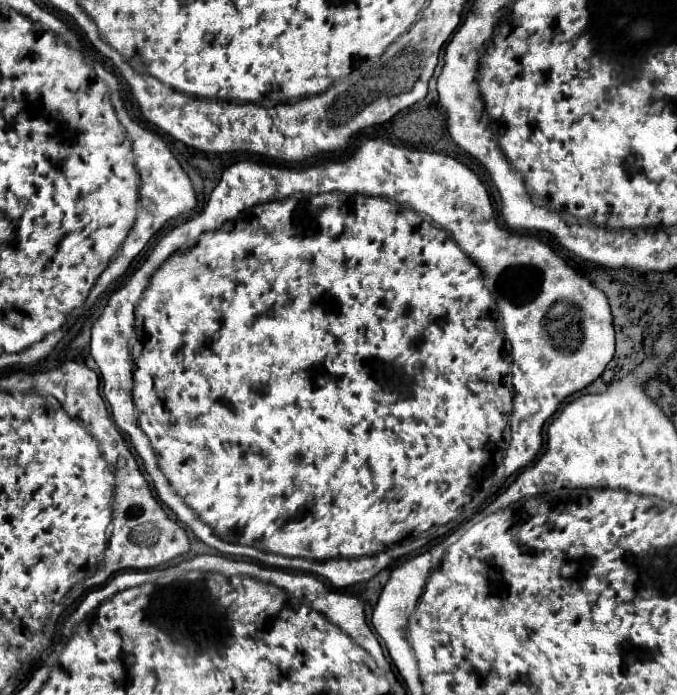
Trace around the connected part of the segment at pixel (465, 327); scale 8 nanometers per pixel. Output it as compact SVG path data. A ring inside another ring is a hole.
M365 139L365 141L363 141L363 143L361 143L361 144L360 144L360 146L359 146L359 147L358 147L358 148L357 148L357 149L356 149L356 150L354 150L354 152L353 152L353 153L352 153L352 154L350 154L350 155L349 155L349 156L347 156L347 157L346 157L346 158L343 158L343 159L341 159L341 161L327 161L327 163L321 163L321 165L311 165L311 166L307 166L307 167L288 167L288 166L284 166L284 165L271 165L271 163L257 163L257 161L239 161L239 163L235 163L235 165L231 165L231 167L227 167L227 169L225 169L225 171L223 171L223 177L221 177L221 181L219 181L219 185L217 185L217 187L215 187L215 189L213 189L213 193L211 193L211 197L209 197L209 203L207 203L207 207L205 207L205 211L203 211L203 213L201 213L201 215L197 215L197 217L193 217L193 219L189 219L189 221L187 221L187 223L183 223L183 225L179 225L179 227L175 227L175 229L171 229L171 231L167 231L167 233L165 233L165 235L163 235L163 237L161 237L161 241L159 241L159 243L157 243L157 245L155 245L155 249L153 249L153 253L151 253L151 255L149 255L149 259L147 259L147 261L145 261L145 263L143 263L143 265L141 265L141 267L139 267L139 269L137 269L137 271L135 271L135 273L133 273L133 275L131 275L131 277L129 277L129 279L127 279L127 281L125 281L125 285L123 285L123 287L121 287L121 289L117 289L117 291L115 291L115 293L113 293L113 295L111 295L111 297L109 297L109 303L107 303L107 307L105 307L105 309L103 309L103 313L101 313L101 317L99 317L99 319L97 319L97 321L95 321L95 325L93 325L93 331L91 331L91 357L93 357L93 359L95 359L95 363L97 363L97 367L99 367L99 371L101 371L101 376L100 376L100 374L99 374L99 373L98 373L98 372L96 372L96 373L97 373L97 374L98 374L98 376L99 376L99 378L100 378L100 382L101 382L101 383L100 383L100 386L101 386L101 395L102 395L102 396L103 396L103 395L105 395L105 398L104 398L104 397L103 397L103 399L104 399L104 402L105 402L105 404L106 404L106 407L107 407L107 410L108 410L108 412L109 412L109 413L110 413L110 414L111 414L111 417L112 417L112 415L113 415L113 417L112 417L112 420L113 420L113 423L115 423L115 425L117 425L117 429L119 429L119 431L121 431L121 434L122 434L122 435L123 435L123 436L124 436L124 437L125 437L125 439L126 439L126 441L128 441L128 442L127 442L127 443L129 443L129 446L130 446L130 449L134 449L134 448L133 448L133 447L135 447L135 450L131 450L131 452L132 452L132 454L133 454L133 455L134 455L134 456L135 456L135 458L136 458L136 459L137 459L137 462L138 462L138 463L139 463L139 464L142 464L142 463L143 463L143 467L145 467L145 473L147 473L147 475L149 475L149 477L151 477L151 481L153 481L153 485L155 485L155 491L157 491L157 495L159 495L159 499L161 499L161 501L163 501L163 503L165 503L165 504L163 504L163 503L162 503L162 502L161 502L161 501L160 501L160 500L159 500L159 499L158 499L158 498L157 498L157 497L156 497L156 499L157 499L157 501L159 501L159 502L160 502L160 503L161 503L161 504L162 504L162 505L163 505L163 509L164 509L164 511L165 511L165 508L166 508L166 506L165 506L165 505L167 505L167 507L171 507L171 509L173 509L173 513L175 513L175 515L177 515L177 519L179 519L179 521L181 521L181 523L185 523L185 525L187 525L187 527L189 527L189 529L191 529L191 531L193 531L193 533L195 533L195 535L194 535L194 534L193 534L193 535L188 535L188 534L187 534L187 536L188 536L188 538L189 538L189 540L190 540L190 545L191 545L191 548L190 548L190 551L189 551L189 552L188 552L188 553L186 553L186 554L184 554L184 555L181 555L181 556L178 556L178 557L176 557L176 558L174 558L174 559L172 559L172 560L171 560L171 561L168 561L168 562L166 562L166 563L164 563L164 564L163 564L163 565L161 565L161 566L159 566L159 567L155 567L155 568L153 568L153 569L144 569L144 570L139 570L139 569L137 569L137 570L131 570L131 569L129 569L129 570L124 570L124 571L121 571L121 572L118 572L118 573L123 573L123 579L127 579L127 583L131 583L131 579L139 579L139 585L135 585L135 587L129 587L129 589L131 589L131 591L137 591L137 595L139 595L139 605L141 605L141 607L143 607L143 613L144 613L144 609L145 609L145 608L146 608L146 607L147 607L147 606L148 606L148 605L149 605L149 603L150 603L150 601L151 601L151 599L152 599L152 595L151 595L151 593L153 593L153 587L155 587L155 585L157 585L157 583L161 583L161 585L165 585L165 583L170 583L170 582L171 582L171 581L174 581L174 580L186 580L186 581L197 581L197 580L199 580L199 579L205 579L205 580L206 580L206 582L207 582L207 587L208 587L208 589L209 589L209 590L210 590L210 591L211 591L211 593L213 593L213 595L217 595L217 579L221 579L221 573L215 573L215 575L214 575L214 576L211 576L211 572L212 572L212 573L213 573L213 571L181 571L181 569L179 569L179 567L177 567L177 565L179 565L179 563L181 563L181 561L185 561L185 559L193 559L193 557L196 557L196 556L197 556L197 555L221 555L221 554L216 554L216 553L215 553L215 554L214 554L214 553L213 553L213 552L212 552L212 549L211 549L211 548L209 548L209 547L213 547L213 549L217 549L217 551L221 551L221 553L225 553L225 555L235 555L235 557L247 557L247 559L253 559L253 561L259 561L259 563L263 563L263 565L269 565L269 567L279 567L279 569L293 569L293 571L303 571L303 573L313 573L313 575L321 575L321 577L325 577L325 579L329 579L329 581L331 581L331 585L333 585L333 587L339 587L339 589L341 589L341 587L349 587L349 585L355 585L355 583L363 583L363 581L369 581L369 579L373 579L373 577L375 577L375 575L377 575L377 573L379 573L379 571L383 571L383 569L385 569L385 567L389 567L389 565L391 565L391 563L393 563L393 561L395 561L395 559L399 559L399 557L403 557L403 555L409 555L409 553L411 553L411 551L413 551L413 543L409 543L409 545L397 545L397 543L403 543L403 539L405 539L405 537L407 537L407 539L411 539L411 537L415 537L415 535L417 535L417 533L423 533L423 531L427 531L427 529L431 529L431 527L435 527L435 525L437 525L437 527L439 527L439 525L445 525L445 523L449 523L449 521L453 521L453 519L455 519L455 517L457 517L457 515L459 515L459 513L461 513L461 509L463 509L463 505L465 505L465 503L467 503L467 501L469 501L469 497L471 497L471 487L473 487L473 483L471 483L471 475L473 475L473 471L477 471L477 469L483 469L483 467L484 467L484 468L485 468L485 469L484 469L484 470L483 470L483 471L488 471L488 470L489 470L489 469L493 469L493 473L484 473L484 474L483 474L483 475L482 475L482 476L481 476L481 479L483 479L483 481L487 481L487 486L488 486L488 487L491 487L491 485L494 485L494 483L491 483L491 481L495 481L495 477L505 477L505 479L508 479L508 478L509 478L509 477L511 477L511 475L513 475L513 473L517 473L517 471L521 471L521 469L523 469L523 467L527 467L527 465L529 465L529 463L531 463L531 461L533 461L533 459L535 459L535 457L537 457L537 453L539 453L539 449L541 449L541 445L543 445L543 439L541 439L541 429L543 429L543 423L545 423L545 421L547 421L547 419L549 419L549 417L551 417L551 415L553 415L553 413L555 413L555 411L557 411L557 407L559 407L559 403L561 403L561 401L563 401L563 399L567 399L567 397L569 397L569 395L573 395L573 393L577 393L577 391L581 391L581 389L585 389L585 387L587 387L587 385L589 385L589 383L593 383L593 381L595 381L595 379L597 379L597 377L599 377L599 375L601 375L601 373L603 373L603 371L605 371L605 367L607 367L607 363L609 363L609 361L611 361L611 359L613 359L613 353L615 353L615 331L613 331L613 323L611 323L611 321L613 321L613 317L611 317L611 309L609 309L609 303L607 303L607 297L605 297L605 293L603 293L603 291L599 291L599 289L597 289L597 287L593 287L593 285L591 285L591 283L589 283L589 281L587 281L587 279L585 279L585 277L581 277L581 275L579 275L579 273L575 273L575 269L571 269L571 267L569 267L569 265L567 265L567 263L565 263L565 261L563 261L563 259L561 259L561 257L559 257L559 255L557 255L557 253L555 253L555 251L553 251L553 249L551 249L551 247L547 247L547 245L545 245L545 243L541 243L541 241L539 241L539 239L529 239L529 237L525 237L525 235L513 235L513 233L509 233L509 231L505 231L505 229L501 229L501 227L499 227L499 225L497 225L497 221L495 221L495 217L493 217L493 207L491 207L491 203L489 203L489 195L487 195L487 189L485 189L485 187L483 187L483 183L481 183L481 181L479 181L479 177L477 177L477 175L475 175L475 173L473 173L473 171L471 171L471 169L469 169L469 167L465 167L465 165L463 165L463 163L459 163L459 161L455 161L455 159L453 159L453 157L449 157L449 155L441 155L441 153L429 153L429 151L415 151L415 149L407 149L407 147L395 147L395 145L391 145L391 143L389 143L389 141L385 141L385 139ZM187 243L195 243L195 245L193 245L193 247L191 247L191 249L185 249L185 251L177 251L177 249L181 249L181 247L183 247L183 245L187 245Z

